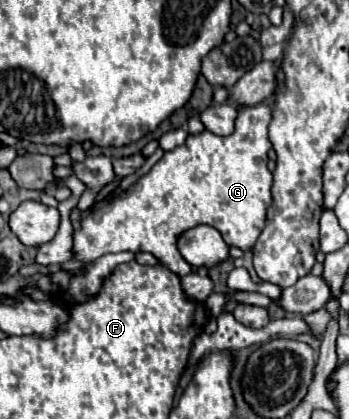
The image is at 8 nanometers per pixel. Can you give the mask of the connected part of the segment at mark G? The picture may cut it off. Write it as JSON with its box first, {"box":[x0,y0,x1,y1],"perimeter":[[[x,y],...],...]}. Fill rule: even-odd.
{"box":[73,102,273,276],"perimeter":[[[259,102],[255,106],[239,106],[235,132],[229,136],[215,136],[211,132],[199,132],[193,136],[189,134],[183,146],[165,152],[163,158],[133,186],[111,200],[101,200],[95,210],[85,220],[81,220],[81,230],[73,234],[75,258],[79,258],[81,262],[93,262],[109,252],[151,252],[171,272],[175,272],[177,276],[185,276],[191,272],[191,266],[177,250],[177,236],[197,224],[209,224],[217,228],[229,246],[251,250],[265,226],[265,214],[271,204],[273,174],[267,168],[267,152],[271,150],[267,126],[271,118],[273,110],[269,102]]]}

